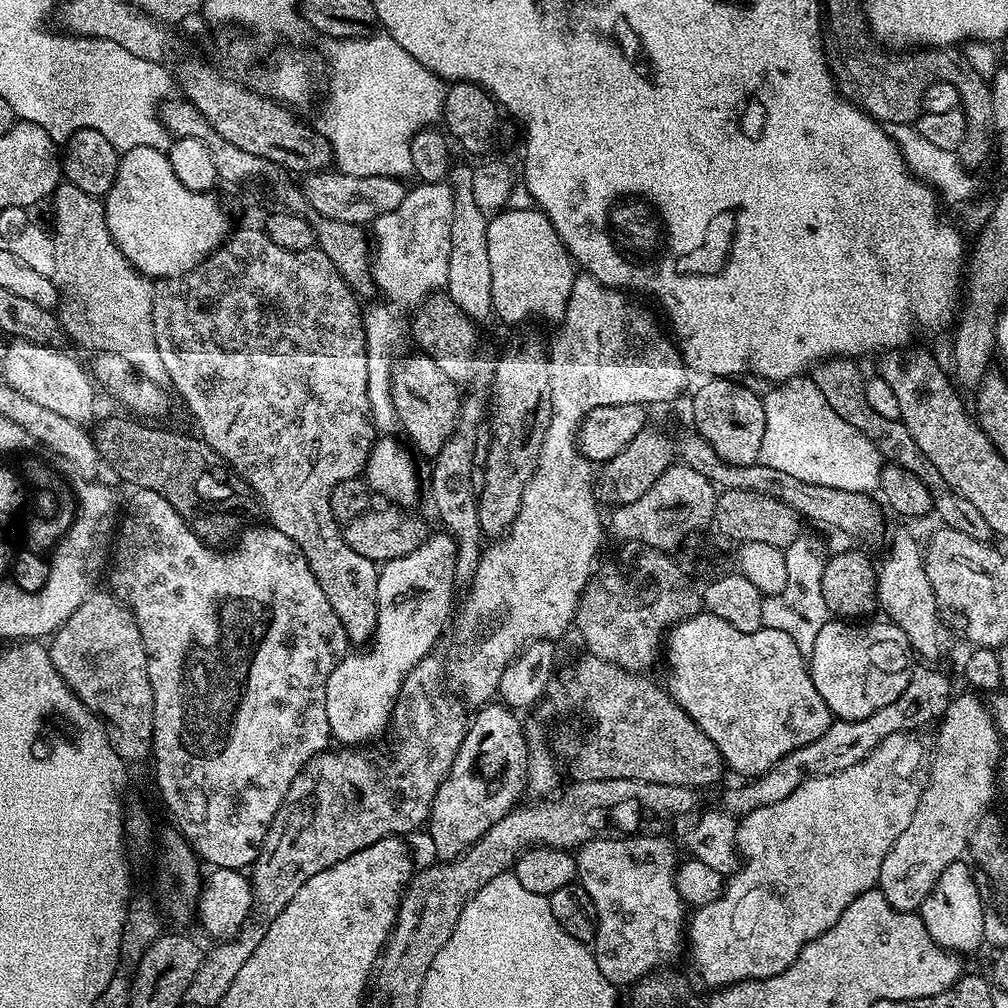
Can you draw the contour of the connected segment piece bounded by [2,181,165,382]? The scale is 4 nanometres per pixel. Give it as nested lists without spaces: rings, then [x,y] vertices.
[[[65,181],[53,192],[51,204],[52,229],[49,232],[40,224],[28,224],[18,229],[9,240],[4,240],[3,248],[10,250],[10,254],[17,256],[20,261],[28,263],[37,274],[50,278],[50,282],[58,285],[65,312],[62,327],[69,341],[77,340],[84,348],[118,354],[126,358],[126,362],[130,362],[130,366],[134,366],[147,380],[163,381],[164,367],[162,357],[158,355],[152,321],[153,281],[137,272],[136,267],[122,254],[122,250],[118,250],[106,226],[103,203],[97,197]]]

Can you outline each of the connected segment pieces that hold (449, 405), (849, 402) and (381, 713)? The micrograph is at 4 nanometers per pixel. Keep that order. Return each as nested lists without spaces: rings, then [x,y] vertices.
[[[405,355],[392,369],[392,401],[399,427],[404,427],[413,446],[425,458],[431,458],[438,454],[438,450],[442,450],[442,446],[446,446],[454,434],[460,413],[462,388],[438,367],[434,358],[415,355]]]
[[[833,358],[823,361],[811,369],[811,383],[822,392],[822,397],[826,398],[838,417],[845,422],[850,422],[859,433],[864,434],[881,452],[887,463],[902,466],[902,470],[910,470],[910,474],[914,474],[920,479],[922,486],[926,486],[926,490],[930,490],[932,512],[940,519],[939,523],[943,527],[959,530],[961,534],[970,534],[970,538],[978,538],[985,542],[991,541],[994,534],[990,530],[986,518],[982,518],[982,513],[970,502],[966,502],[966,498],[962,498],[962,494],[958,494],[950,486],[946,486],[946,478],[942,478],[942,474],[938,474],[934,462],[930,462],[930,458],[926,458],[926,454],[922,454],[918,442],[914,442],[914,437],[910,434],[910,430],[906,430],[904,423],[900,419],[882,418],[882,414],[874,414],[870,402],[866,402],[865,373],[860,373],[860,368],[856,364],[859,363],[852,358]]]
[[[447,534],[429,535],[428,539],[410,554],[402,558],[389,560],[380,568],[378,578],[378,622],[376,632],[372,635],[370,646],[363,650],[353,651],[334,666],[330,682],[326,682],[326,718],[330,718],[330,730],[333,737],[344,746],[364,746],[375,736],[385,735],[389,727],[396,699],[400,696],[406,674],[414,670],[433,651],[436,639],[445,632],[454,612],[452,591],[458,588],[454,574],[456,561],[456,543]]]

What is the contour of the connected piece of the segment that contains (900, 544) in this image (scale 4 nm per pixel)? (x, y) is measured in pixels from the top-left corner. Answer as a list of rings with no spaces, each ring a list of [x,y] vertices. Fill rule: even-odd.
[[[896,532],[888,553],[881,558],[876,568],[876,602],[879,611],[884,611],[891,623],[897,624],[906,634],[908,645],[921,661],[936,662],[944,652],[944,628],[940,625],[940,603],[934,598],[934,586],[926,578],[924,554],[921,545],[908,532]]]

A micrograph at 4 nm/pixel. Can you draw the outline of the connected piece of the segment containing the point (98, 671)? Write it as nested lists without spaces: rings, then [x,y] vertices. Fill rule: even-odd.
[[[93,590],[86,598],[86,602],[82,602],[82,606],[78,606],[78,610],[74,610],[74,614],[66,620],[66,622],[54,633],[50,643],[47,645],[48,656],[52,660],[54,670],[58,670],[60,677],[66,682],[66,686],[72,693],[85,704],[95,716],[99,716],[105,730],[108,732],[110,742],[114,746],[114,750],[125,760],[125,762],[133,762],[132,760],[148,760],[152,755],[152,735],[154,734],[154,690],[150,686],[150,674],[148,673],[148,659],[146,658],[146,650],[142,646],[142,634],[136,625],[134,614],[130,611],[117,596],[112,595],[111,591]]]

